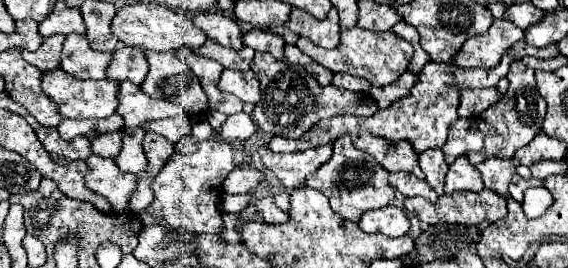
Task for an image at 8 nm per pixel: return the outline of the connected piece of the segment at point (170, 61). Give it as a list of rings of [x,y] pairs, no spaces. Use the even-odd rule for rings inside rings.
[[[165,51],[165,53],[147,53],[147,61],[149,61],[149,73],[141,85],[141,89],[155,99],[165,99],[165,101],[173,101],[177,105],[181,105],[181,109],[187,113],[189,119],[199,119],[207,113],[209,109],[209,99],[207,93],[203,91],[197,75],[193,75],[193,71],[189,69],[189,65],[175,53],[175,51]]]

